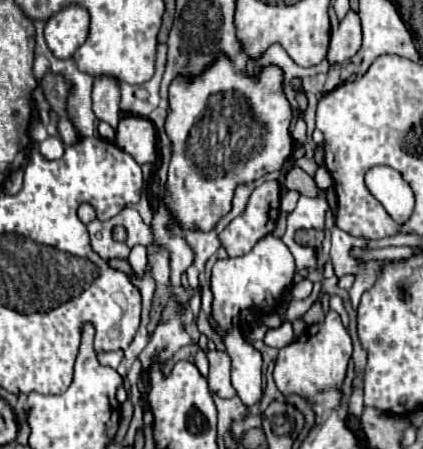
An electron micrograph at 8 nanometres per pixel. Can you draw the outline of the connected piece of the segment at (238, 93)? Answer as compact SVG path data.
M229 58L215 60L205 74L185 80L175 78L169 88L169 116L165 122L167 136L171 138L171 162L165 202L173 212L173 218L181 228L201 228L211 230L223 214L231 210L233 192L243 182L253 182L267 172L283 168L293 152L293 138L289 134L291 126L291 106L281 92L283 72L277 66L265 68L259 80L237 74Z

